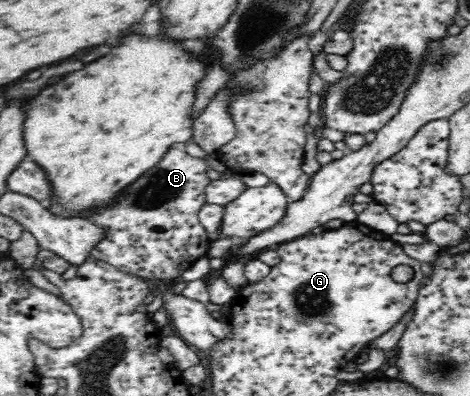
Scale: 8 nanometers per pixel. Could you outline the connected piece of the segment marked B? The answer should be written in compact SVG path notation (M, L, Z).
M171 148L157 165L142 173L126 188L120 189L109 205L83 212L82 215L92 224L104 229L102 238L94 243L90 255L110 263L123 273L144 280L179 280L182 273L189 269L197 259L208 256L209 245L212 243L207 229L199 221L198 213L207 202L205 189L212 181L207 176L207 171L213 165L213 157L207 155L205 158L195 158L187 152Z

